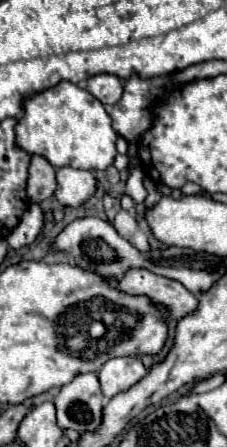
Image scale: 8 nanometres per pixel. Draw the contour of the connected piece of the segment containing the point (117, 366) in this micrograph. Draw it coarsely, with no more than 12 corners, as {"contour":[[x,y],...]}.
{"contour":[[117,357],[97,373],[107,399],[147,375],[139,357]]}

